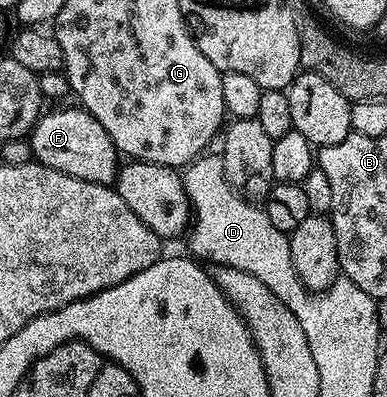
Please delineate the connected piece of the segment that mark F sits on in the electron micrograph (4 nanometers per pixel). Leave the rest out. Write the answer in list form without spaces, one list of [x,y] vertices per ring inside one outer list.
[[[65,107],[54,108],[57,109],[54,113],[42,112],[41,118],[33,124],[33,132],[27,138],[32,160],[87,183],[112,186],[117,179],[119,154],[111,135],[103,131],[103,123],[99,123],[99,119],[92,117],[86,109],[61,108]]]

